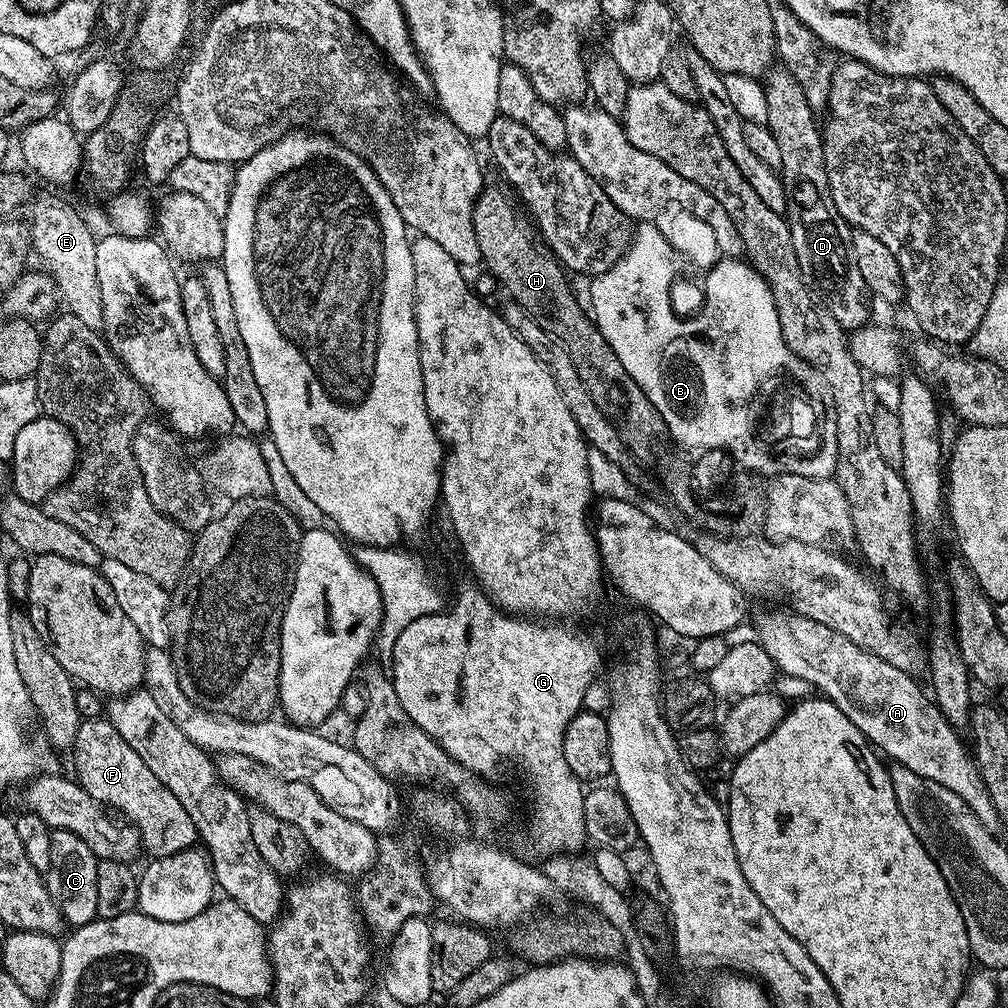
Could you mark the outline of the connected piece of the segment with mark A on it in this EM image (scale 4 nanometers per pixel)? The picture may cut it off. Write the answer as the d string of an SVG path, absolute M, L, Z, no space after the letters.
M783 611L764 616L756 624L756 636L775 667L783 675L806 678L806 682L810 682L823 699L834 702L834 706L838 706L838 710L842 710L842 714L858 726L877 753L883 754L892 764L901 764L906 766L906 770L914 770L914 774L922 774L922 778L930 782L938 782L938 786L946 786L946 790L954 790L954 794L958 794L958 798L974 810L978 822L982 822L986 830L999 833L1002 828L1000 815L998 810L994 810L986 786L980 781L980 771L976 768L969 745L960 741L961 733L940 713L940 707L930 699L929 693L925 689L924 693L916 685L917 677L898 670L898 666L890 666L890 662L882 662L882 658L862 650L862 646L854 646L850 638L838 634L838 630L830 630L830 626L822 626L822 622Z

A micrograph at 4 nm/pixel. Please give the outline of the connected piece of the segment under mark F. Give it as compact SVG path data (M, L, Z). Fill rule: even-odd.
M106 718L81 719L70 755L72 755L73 762L76 763L75 779L84 787L86 794L90 794L90 798L102 802L113 812L123 816L128 823L133 824L140 831L143 851L149 852L149 857L173 856L186 851L187 848L191 848L197 843L196 827L194 822L190 822L190 814L186 814L182 802L178 802L178 798L174 798L174 794L170 794L170 790L166 790L166 786L162 786L162 782L158 782L158 778L154 778L150 766L146 766L146 762L142 762L142 758L138 758L138 754L134 754L134 750L130 750L130 746L126 746L122 734L118 734L118 730L114 730L114 726L109 720Z

